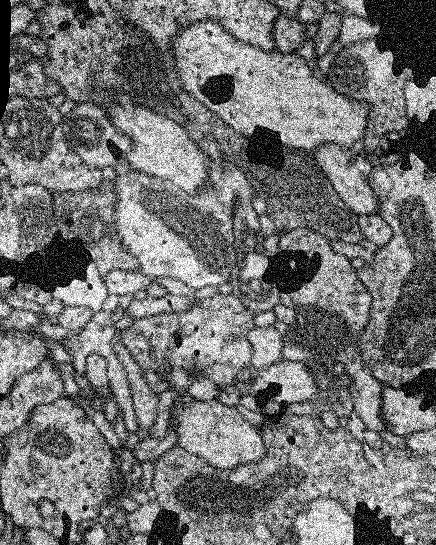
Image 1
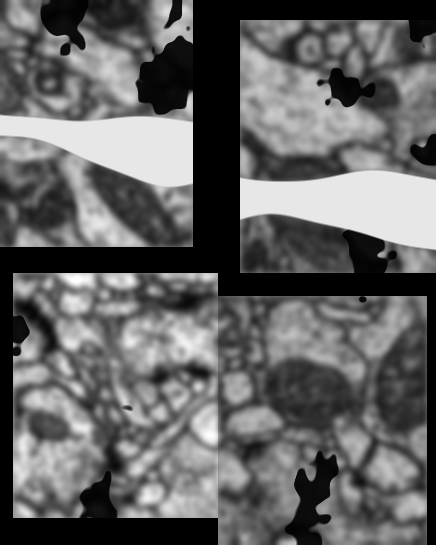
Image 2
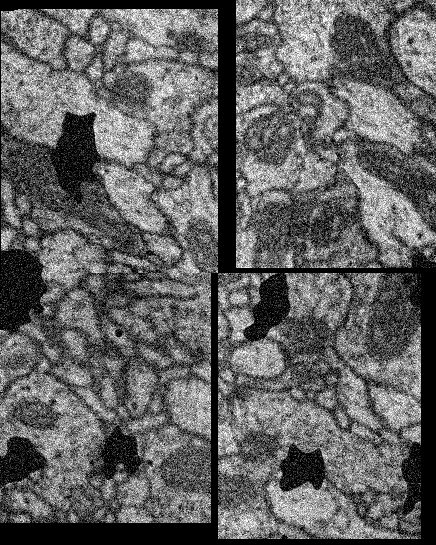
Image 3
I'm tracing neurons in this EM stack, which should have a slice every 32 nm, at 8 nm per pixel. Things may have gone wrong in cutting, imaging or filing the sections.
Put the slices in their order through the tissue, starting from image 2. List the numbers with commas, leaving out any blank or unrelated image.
2, 1, 3

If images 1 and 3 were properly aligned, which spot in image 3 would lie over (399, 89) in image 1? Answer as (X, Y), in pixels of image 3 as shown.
(183, 113)

